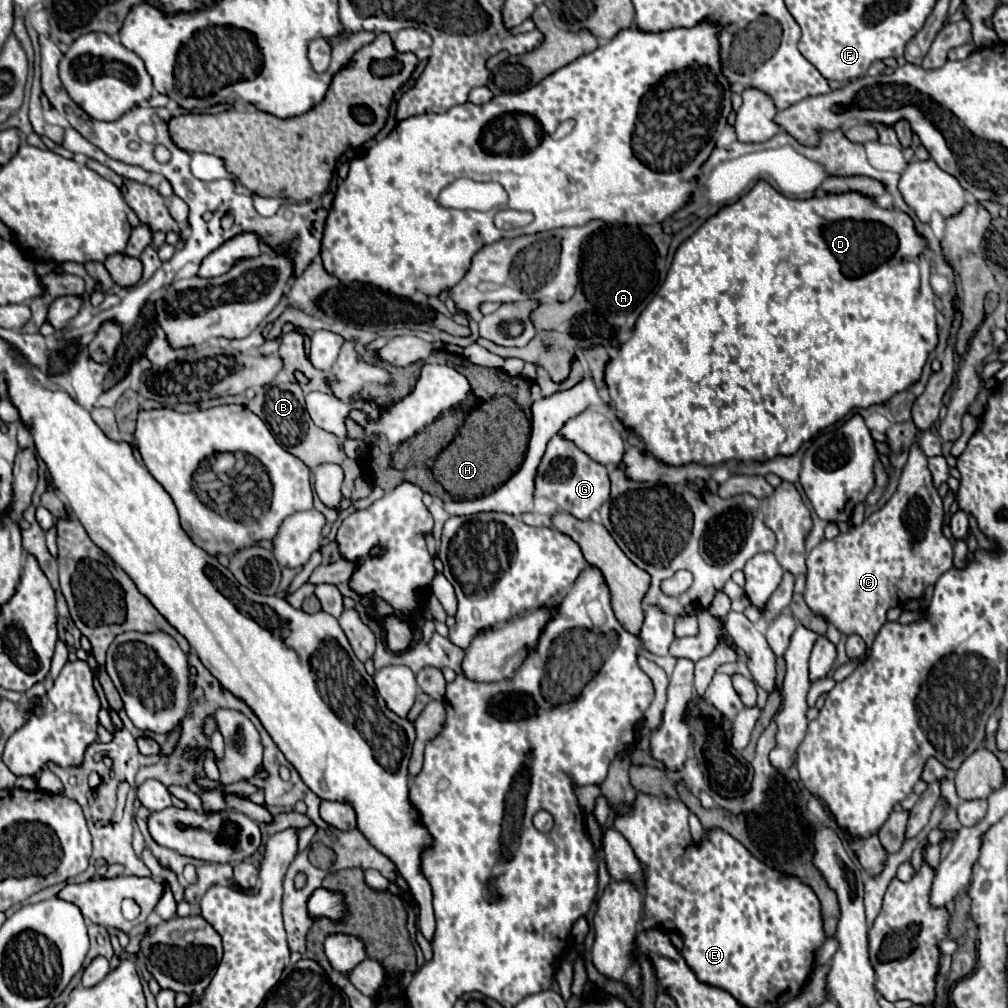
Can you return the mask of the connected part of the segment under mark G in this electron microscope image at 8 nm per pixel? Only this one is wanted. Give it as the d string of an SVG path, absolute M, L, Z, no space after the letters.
M558 435L548 441L546 453L536 471L534 497L548 497L576 519L588 519L590 513L596 511L608 499L608 491L610 491L610 479L604 465L588 459L588 455L576 451L572 443L560 439Z

